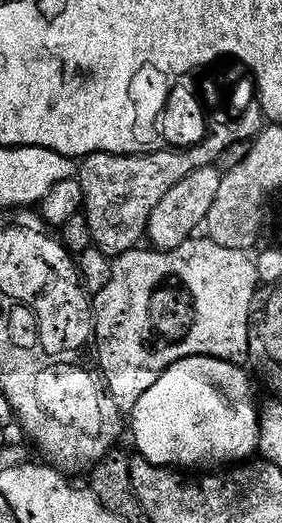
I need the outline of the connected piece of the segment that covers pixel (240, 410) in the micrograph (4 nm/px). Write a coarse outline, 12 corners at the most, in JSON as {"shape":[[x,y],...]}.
{"shape":[[189,357],[129,412],[142,459],[239,465],[259,449],[252,376]]}

